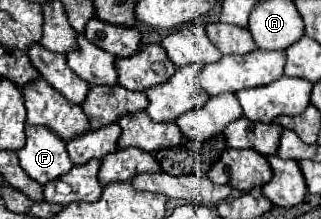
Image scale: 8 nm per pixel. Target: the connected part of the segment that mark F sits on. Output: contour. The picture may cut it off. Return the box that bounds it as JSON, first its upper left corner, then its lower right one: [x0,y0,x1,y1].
[17,125,73,185]

